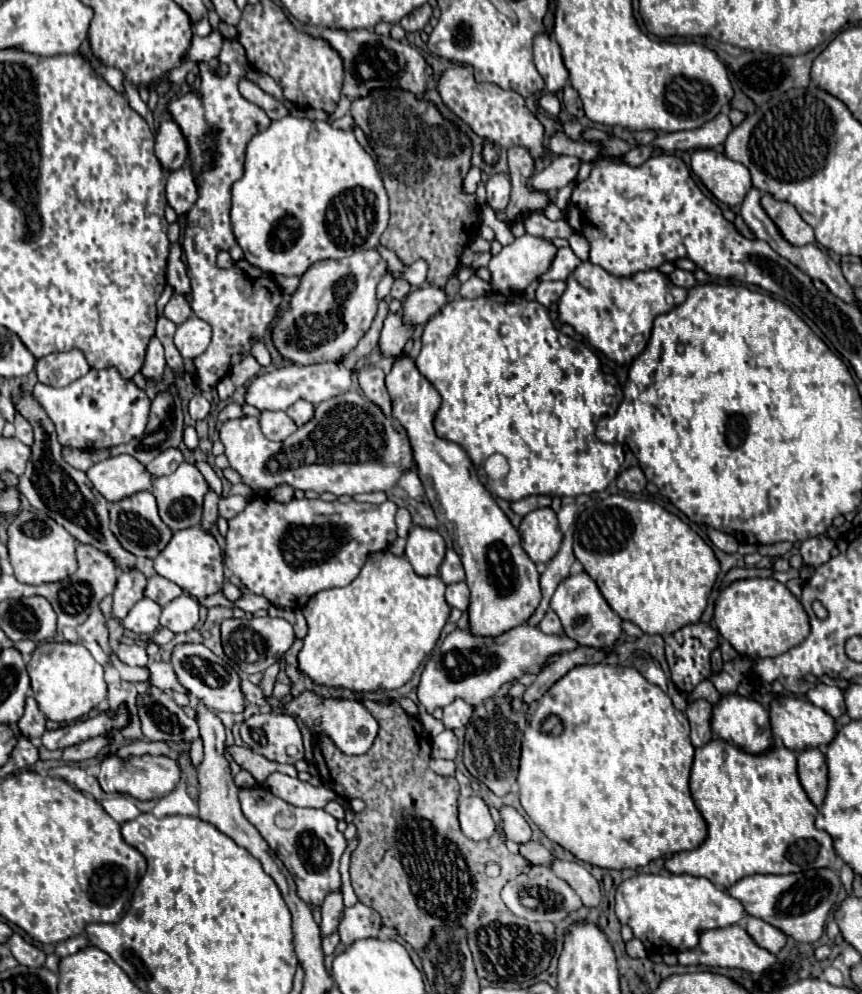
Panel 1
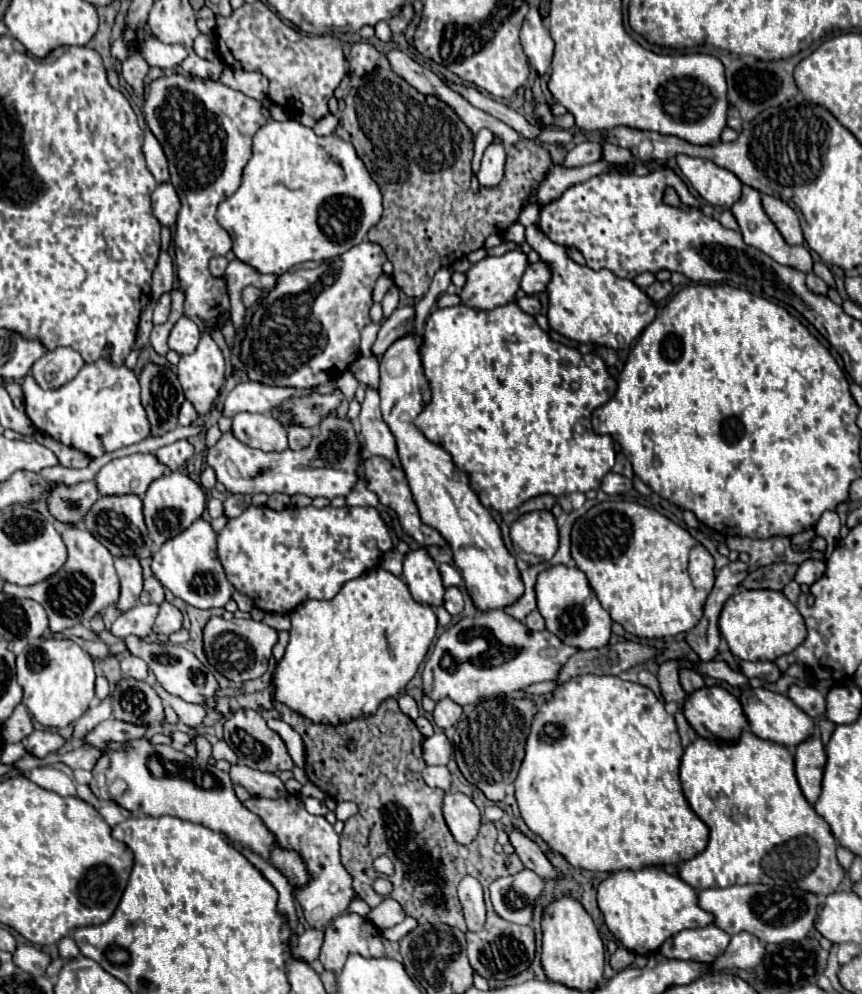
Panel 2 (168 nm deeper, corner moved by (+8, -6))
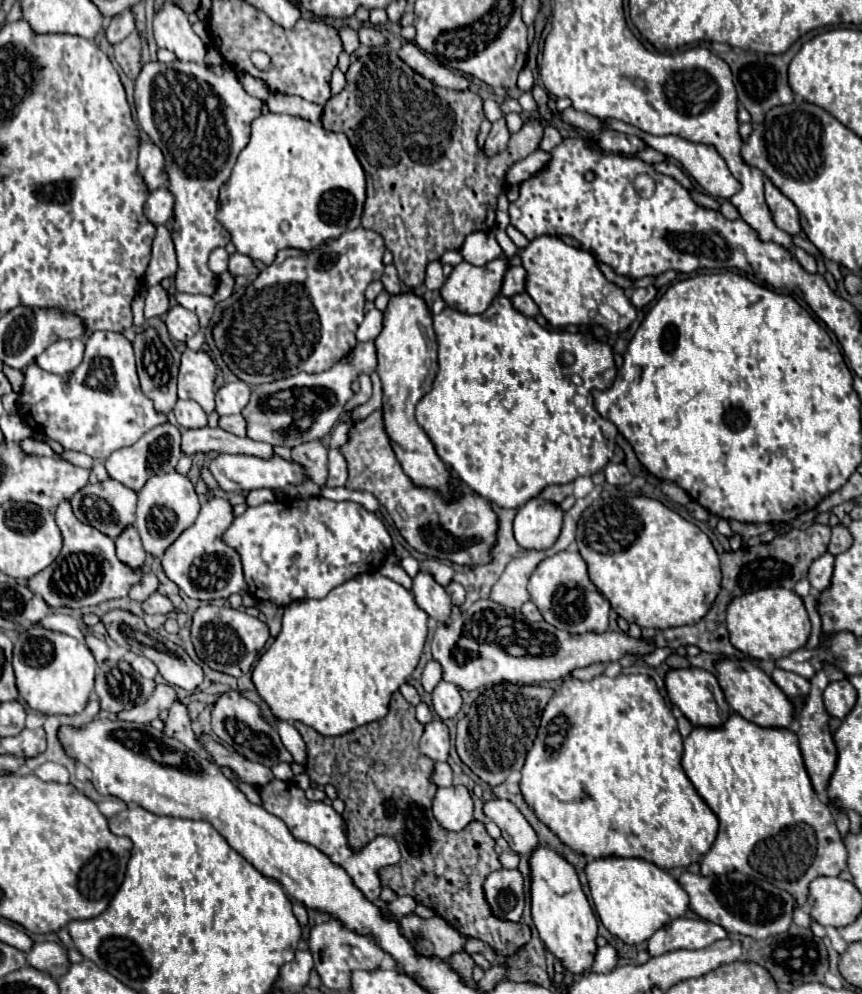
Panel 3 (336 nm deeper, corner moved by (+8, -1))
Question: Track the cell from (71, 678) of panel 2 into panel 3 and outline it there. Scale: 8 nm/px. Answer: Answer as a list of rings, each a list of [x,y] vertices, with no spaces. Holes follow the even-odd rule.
[[[44,627],[22,631],[18,635],[18,641],[14,643],[12,665],[16,673],[18,693],[34,711],[40,713],[48,715],[80,713],[86,707],[88,695],[94,689],[96,659],[84,643],[66,633],[56,633]]]

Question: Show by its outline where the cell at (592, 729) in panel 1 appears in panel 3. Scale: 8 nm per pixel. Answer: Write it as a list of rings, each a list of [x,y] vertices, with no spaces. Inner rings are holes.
[[[598,675],[592,681],[580,681],[580,679],[564,679],[560,691],[550,699],[550,703],[546,705],[544,713],[542,713],[542,721],[538,727],[538,737],[532,745],[532,749],[528,751],[524,769],[522,769],[522,781],[520,781],[520,789],[524,793],[526,803],[534,809],[534,813],[538,815],[538,819],[542,823],[546,823],[558,837],[562,843],[566,843],[572,851],[586,855],[586,857],[608,857],[608,855],[616,855],[616,857],[640,857],[646,859],[654,865],[658,865],[660,869],[676,869],[676,867],[688,867],[696,861],[700,861],[700,857],[712,847],[716,833],[718,833],[718,817],[712,813],[712,809],[706,805],[706,801],[698,795],[696,787],[692,783],[688,783],[688,777],[680,765],[682,759],[682,737],[678,733],[676,727],[676,719],[672,715],[672,711],[666,707],[664,697],[660,695],[656,683],[652,677],[648,675],[618,675],[616,679],[606,677],[606,675]]]

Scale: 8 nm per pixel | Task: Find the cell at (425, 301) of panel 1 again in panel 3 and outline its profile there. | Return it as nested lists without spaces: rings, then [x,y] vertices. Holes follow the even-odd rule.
[[[368,341],[358,343],[354,347],[354,355],[348,363],[336,363],[324,373],[316,375],[298,373],[266,385],[254,385],[250,403],[242,411],[242,417],[246,417],[248,423],[246,437],[270,443],[272,447],[276,445],[294,447],[306,441],[322,439],[338,423],[346,401],[354,395],[352,383],[358,379],[358,375],[360,373],[370,375],[374,371],[376,371],[376,347],[374,341]]]

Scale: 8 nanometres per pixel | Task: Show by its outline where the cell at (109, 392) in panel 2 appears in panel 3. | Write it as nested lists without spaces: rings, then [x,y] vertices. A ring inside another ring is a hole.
[[[94,331],[86,339],[82,363],[70,375],[48,373],[36,363],[30,363],[24,375],[20,415],[30,429],[62,443],[64,449],[86,453],[96,461],[106,461],[110,453],[136,443],[146,431],[168,421],[142,393],[132,343],[124,333]]]

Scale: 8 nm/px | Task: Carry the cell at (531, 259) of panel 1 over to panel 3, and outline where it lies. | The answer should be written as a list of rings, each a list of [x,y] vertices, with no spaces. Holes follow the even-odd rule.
[[[504,257],[490,261],[484,267],[474,267],[466,261],[458,263],[444,281],[440,295],[444,303],[462,313],[484,313],[490,301],[500,293],[508,261]]]

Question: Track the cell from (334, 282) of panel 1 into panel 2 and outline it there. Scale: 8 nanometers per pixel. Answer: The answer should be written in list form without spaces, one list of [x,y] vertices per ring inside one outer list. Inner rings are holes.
[[[364,240],[338,258],[326,260],[316,268],[294,268],[278,276],[278,284],[268,296],[264,296],[246,324],[246,336],[242,340],[242,360],[248,368],[250,380],[268,386],[294,386],[310,388],[326,380],[338,378],[360,356],[360,330],[370,324],[372,290],[382,276],[382,264],[386,262],[384,250]]]

